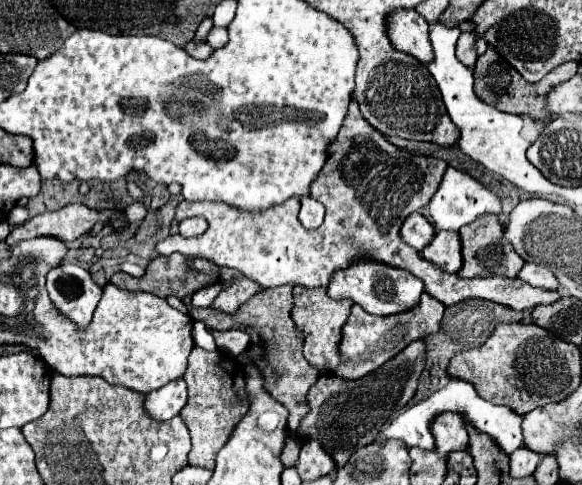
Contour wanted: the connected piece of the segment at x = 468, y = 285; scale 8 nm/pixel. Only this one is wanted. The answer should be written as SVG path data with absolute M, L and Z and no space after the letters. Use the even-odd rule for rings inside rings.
M352 99L342 129L328 149L326 167L310 187L312 197L326 207L326 219L318 229L308 231L302 227L298 221L300 201L294 197L260 215L242 213L224 203L180 201L176 207L176 221L200 215L208 222L208 229L196 239L184 239L178 233L168 235L156 245L156 253L182 253L188 257L210 259L216 265L242 271L262 287L326 287L336 269L348 267L356 257L372 257L410 271L422 279L426 291L444 305L456 305L464 299L486 299L514 311L522 311L558 301L562 297L558 291L534 289L528 283L522 283L522 279L462 279L458 275L444 273L436 265L424 261L414 247L400 239L400 225L410 213L420 211L430 201L444 169L444 159L404 151L390 143L382 133L378 133L378 129L368 125L358 103Z

